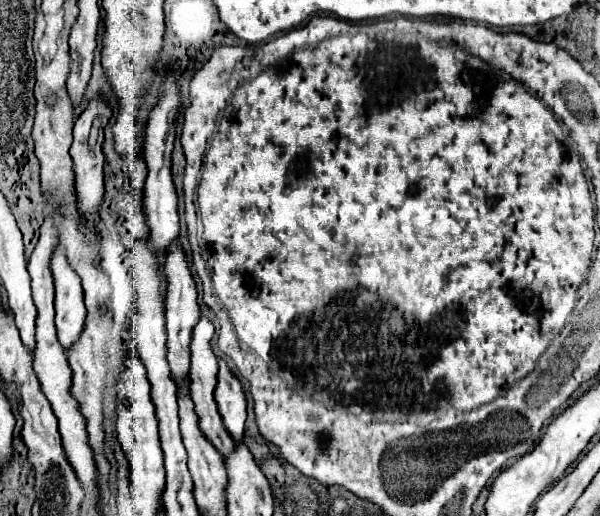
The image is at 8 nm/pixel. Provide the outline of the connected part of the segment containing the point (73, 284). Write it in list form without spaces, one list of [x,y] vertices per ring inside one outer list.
[[[56,248],[52,256],[52,272],[56,280],[56,330],[64,350],[70,350],[86,324],[86,304],[80,276],[70,268],[66,256]]]

